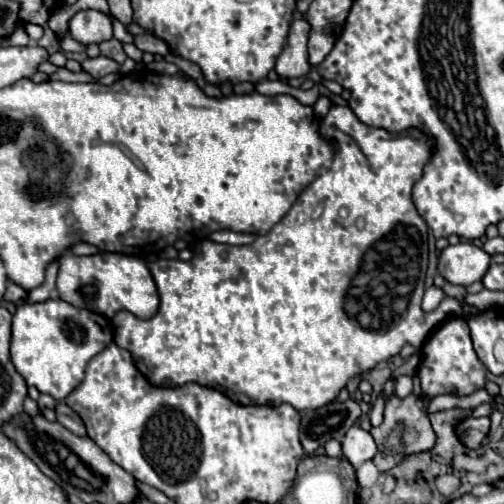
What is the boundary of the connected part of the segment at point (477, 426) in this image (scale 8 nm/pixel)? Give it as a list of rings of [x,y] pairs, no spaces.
[[[468,417],[464,423],[458,425],[458,435],[462,439],[462,443],[470,449],[476,449],[482,445],[482,441],[486,439],[490,429],[490,419],[488,417]]]

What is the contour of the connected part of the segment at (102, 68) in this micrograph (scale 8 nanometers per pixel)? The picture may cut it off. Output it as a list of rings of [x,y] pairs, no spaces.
[[[102,55],[96,57],[96,59],[82,61],[82,71],[90,73],[94,79],[100,79],[100,77],[104,77],[108,73],[116,73],[118,69],[120,69],[120,65],[116,61],[108,59],[108,57],[102,57]]]

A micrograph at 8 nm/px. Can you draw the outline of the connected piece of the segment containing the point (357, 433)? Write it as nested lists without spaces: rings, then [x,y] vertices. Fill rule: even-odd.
[[[354,425],[342,441],[342,451],[344,451],[344,457],[350,461],[350,465],[358,469],[362,463],[374,459],[376,443],[368,431]]]

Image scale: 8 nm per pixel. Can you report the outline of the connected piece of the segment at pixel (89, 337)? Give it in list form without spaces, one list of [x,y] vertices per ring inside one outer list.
[[[62,299],[22,303],[12,319],[12,363],[28,385],[62,401],[84,379],[88,361],[112,343],[112,337],[112,323],[106,317],[78,309]]]

